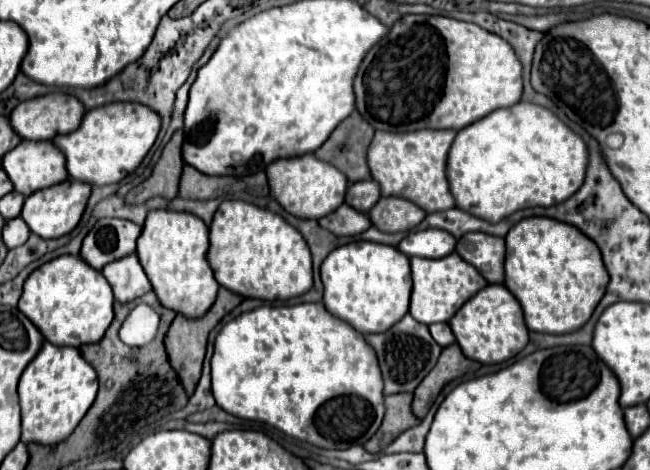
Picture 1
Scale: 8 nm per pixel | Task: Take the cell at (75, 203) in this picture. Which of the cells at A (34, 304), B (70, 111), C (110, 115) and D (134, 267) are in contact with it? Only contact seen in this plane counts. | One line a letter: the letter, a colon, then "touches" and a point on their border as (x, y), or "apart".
A: apart
B: apart
C: touches (80, 180)
D: apart

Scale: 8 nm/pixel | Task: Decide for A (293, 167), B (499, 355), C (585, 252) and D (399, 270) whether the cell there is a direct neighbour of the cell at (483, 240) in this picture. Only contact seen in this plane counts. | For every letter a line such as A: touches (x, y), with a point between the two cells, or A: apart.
A: apart
B: touches (495, 283)
C: touches (504, 259)
D: apart

